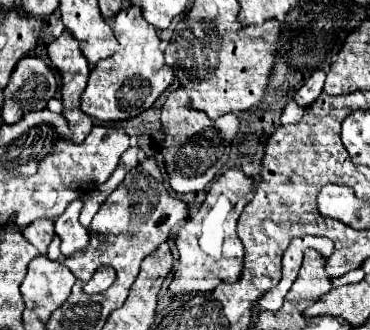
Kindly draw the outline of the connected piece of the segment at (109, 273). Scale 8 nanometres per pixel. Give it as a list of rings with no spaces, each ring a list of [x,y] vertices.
[[[107,267],[97,269],[95,275],[91,277],[91,281],[85,283],[83,291],[89,293],[89,295],[93,295],[93,293],[101,293],[103,289],[109,289],[109,285],[111,285],[113,281],[115,281],[115,271],[113,271],[113,269],[107,269]]]

